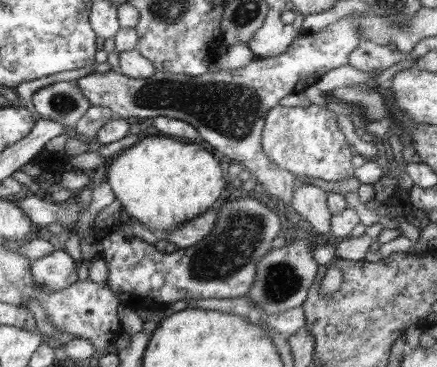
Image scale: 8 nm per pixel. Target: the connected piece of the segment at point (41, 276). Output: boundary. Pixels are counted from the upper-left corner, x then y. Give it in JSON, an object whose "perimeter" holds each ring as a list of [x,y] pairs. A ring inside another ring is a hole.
{"perimeter":[[[62,249],[32,260],[29,270],[33,274],[35,285],[39,285],[46,293],[66,289],[78,280],[76,262]]]}

